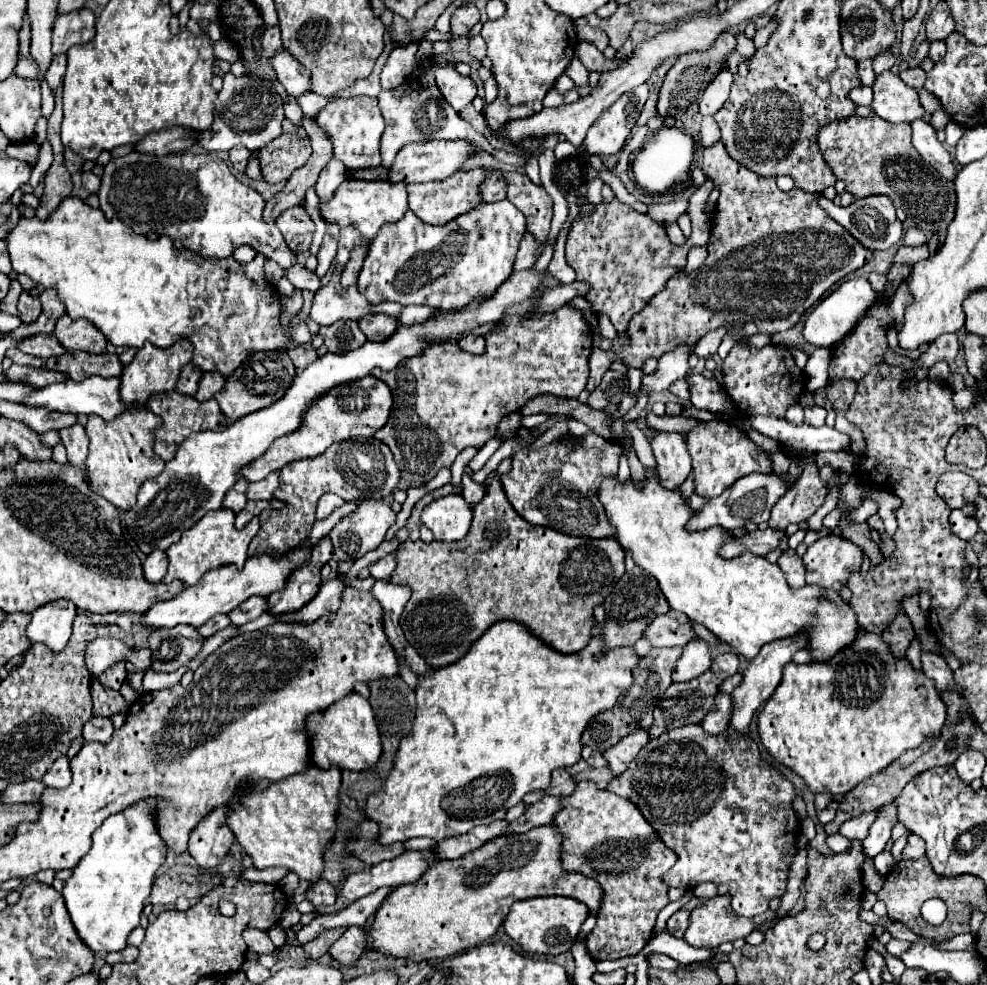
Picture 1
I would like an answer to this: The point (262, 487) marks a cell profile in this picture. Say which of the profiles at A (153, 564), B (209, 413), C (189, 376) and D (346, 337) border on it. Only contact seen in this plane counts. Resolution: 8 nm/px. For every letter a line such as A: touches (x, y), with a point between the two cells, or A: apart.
A: apart
B: apart
C: apart
D: apart

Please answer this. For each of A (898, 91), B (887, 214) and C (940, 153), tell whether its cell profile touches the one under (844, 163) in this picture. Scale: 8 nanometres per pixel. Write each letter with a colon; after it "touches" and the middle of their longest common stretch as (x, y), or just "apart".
A: touches (890, 122)
B: touches (879, 195)
C: touches (924, 159)

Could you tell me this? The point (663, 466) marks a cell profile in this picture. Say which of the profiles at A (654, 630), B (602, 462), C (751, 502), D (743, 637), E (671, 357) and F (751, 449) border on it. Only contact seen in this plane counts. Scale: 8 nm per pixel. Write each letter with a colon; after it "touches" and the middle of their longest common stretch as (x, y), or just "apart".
A: apart
B: apart
C: apart
D: touches (663, 486)
E: apart
F: touches (687, 451)

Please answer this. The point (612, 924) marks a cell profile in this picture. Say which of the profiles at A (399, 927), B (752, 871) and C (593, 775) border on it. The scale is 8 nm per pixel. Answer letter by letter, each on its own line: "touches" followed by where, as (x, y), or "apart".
A: touches (577, 872)
B: touches (652, 828)
C: touches (591, 783)

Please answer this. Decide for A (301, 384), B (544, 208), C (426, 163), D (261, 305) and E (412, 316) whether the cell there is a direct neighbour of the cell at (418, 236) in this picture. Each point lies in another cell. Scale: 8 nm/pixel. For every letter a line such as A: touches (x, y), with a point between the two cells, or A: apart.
A: touches (477, 300)
B: touches (519, 211)
C: apart
D: apart
E: touches (422, 304)

